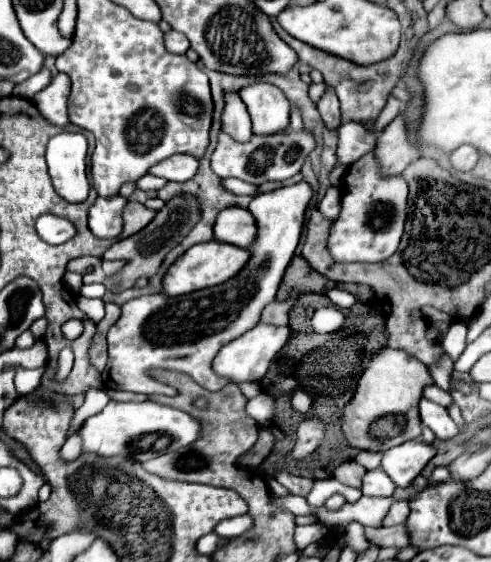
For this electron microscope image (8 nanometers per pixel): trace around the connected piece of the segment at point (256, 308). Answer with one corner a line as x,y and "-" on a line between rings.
305,181
253,197
249,211
257,223
257,237
249,247
251,257
233,279
225,281
225,285
179,297
141,295
121,305
121,317
107,333
109,363
103,371
105,387
145,395
177,395
177,389
151,377
151,371
155,369
185,373
209,391
219,391
227,385
227,379
213,373
211,361
225,343
253,329
267,303
275,301
283,271
299,243
309,199
311,187

